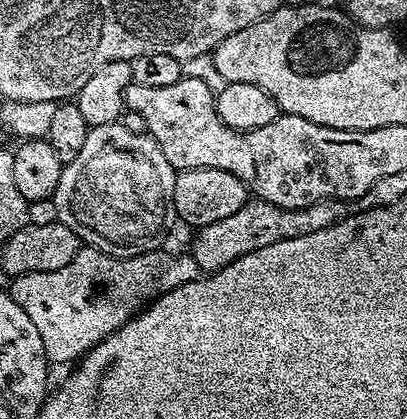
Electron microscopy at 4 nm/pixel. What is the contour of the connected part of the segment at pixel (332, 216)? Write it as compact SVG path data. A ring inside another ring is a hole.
M253 197L243 205L243 209L231 213L231 217L223 217L223 221L215 221L200 228L194 234L196 237L191 254L202 272L212 273L231 265L231 261L247 253L255 253L255 249L263 249L263 245L275 245L275 241L315 233L315 229L330 227L345 216L354 214L354 211L354 204L343 199L324 199L303 209L283 209L279 205L271 205L267 201Z

